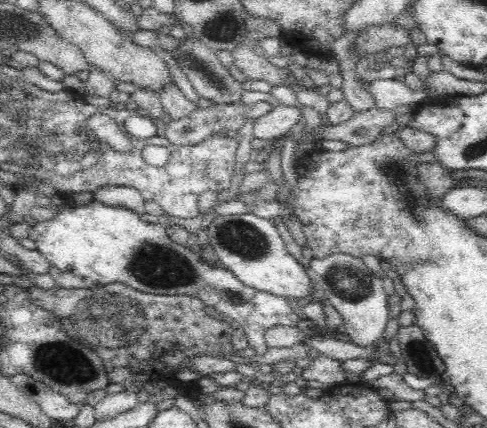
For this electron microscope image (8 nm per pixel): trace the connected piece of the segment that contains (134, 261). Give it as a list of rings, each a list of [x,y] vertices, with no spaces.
[[[95,198],[84,206],[73,206],[63,204],[54,208],[53,218],[44,222],[35,221],[29,224],[28,238],[31,239],[39,254],[42,254],[51,267],[55,267],[65,273],[72,272],[87,282],[99,282],[105,284],[125,284],[141,292],[159,294],[189,294],[198,296],[205,306],[214,306],[219,312],[236,320],[239,327],[247,335],[249,348],[256,353],[253,356],[263,356],[268,352],[268,345],[264,335],[272,326],[282,324],[283,326],[297,326],[302,318],[299,317],[287,303],[284,296],[275,296],[266,290],[257,290],[252,286],[241,283],[233,272],[227,268],[213,268],[207,266],[187,246],[179,246],[166,234],[165,227],[161,224],[148,224],[143,222],[141,216],[123,206],[105,205]]]

